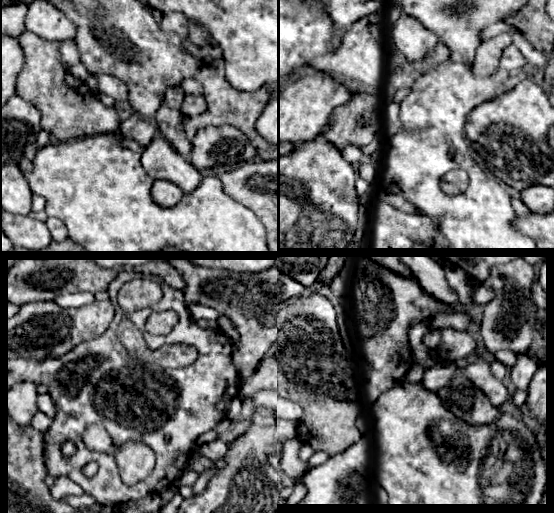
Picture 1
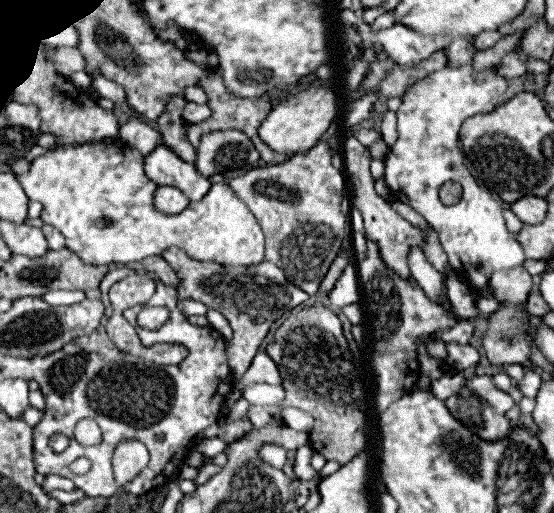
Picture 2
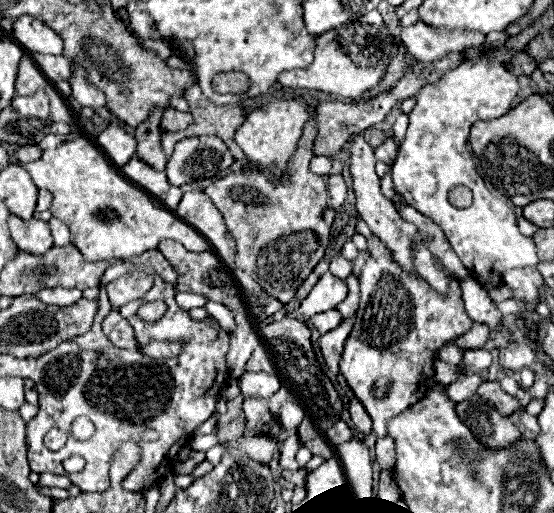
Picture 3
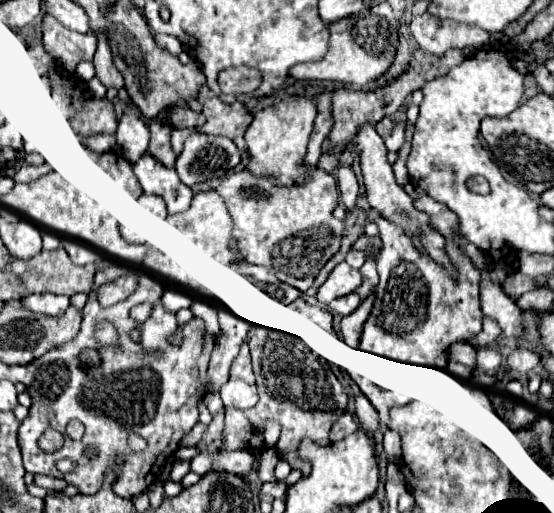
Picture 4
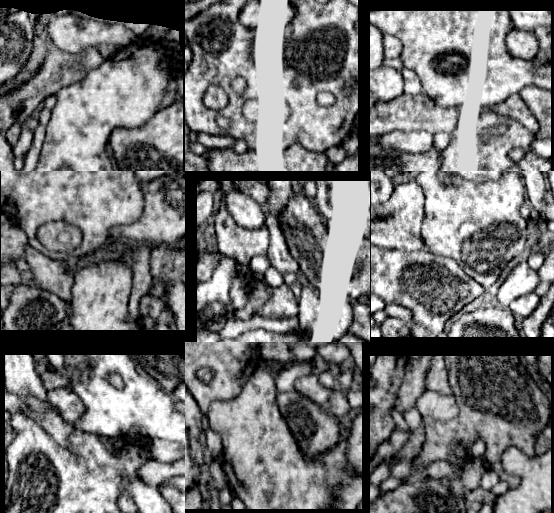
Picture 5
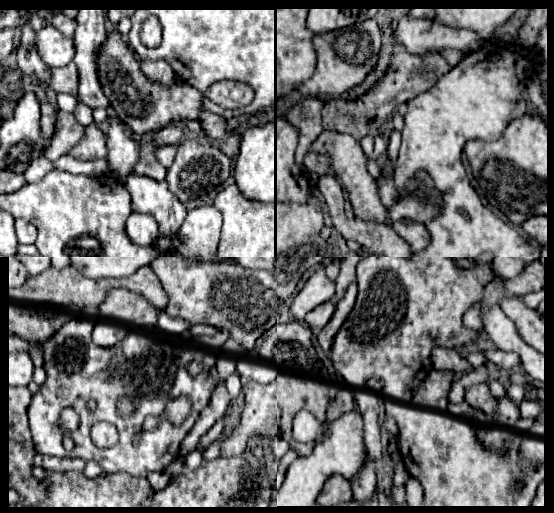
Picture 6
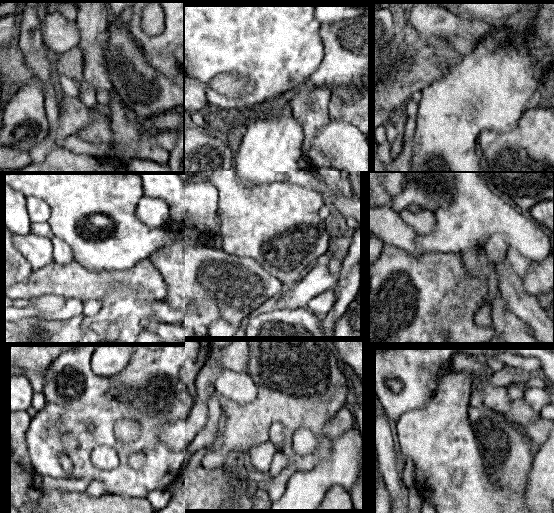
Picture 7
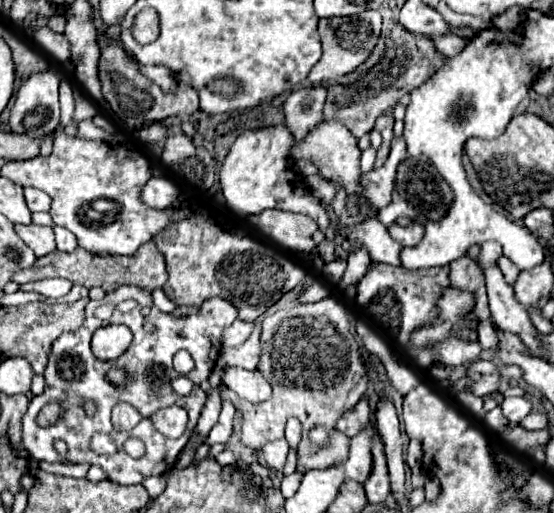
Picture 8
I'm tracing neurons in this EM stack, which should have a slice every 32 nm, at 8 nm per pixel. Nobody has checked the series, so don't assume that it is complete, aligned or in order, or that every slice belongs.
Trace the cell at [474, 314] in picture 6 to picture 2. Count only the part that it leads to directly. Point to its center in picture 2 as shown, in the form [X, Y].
[461, 334]

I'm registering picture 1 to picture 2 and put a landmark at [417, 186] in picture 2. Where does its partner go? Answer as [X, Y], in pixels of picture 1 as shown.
[415, 177]

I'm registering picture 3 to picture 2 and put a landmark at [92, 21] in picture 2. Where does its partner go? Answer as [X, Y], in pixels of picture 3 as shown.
[75, 28]

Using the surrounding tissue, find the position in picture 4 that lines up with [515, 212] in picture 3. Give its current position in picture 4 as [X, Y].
[533, 198]

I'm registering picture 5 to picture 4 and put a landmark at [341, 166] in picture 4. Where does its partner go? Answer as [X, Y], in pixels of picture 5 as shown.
[160, 325]

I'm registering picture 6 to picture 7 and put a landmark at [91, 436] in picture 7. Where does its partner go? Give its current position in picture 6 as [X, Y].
[91, 412]

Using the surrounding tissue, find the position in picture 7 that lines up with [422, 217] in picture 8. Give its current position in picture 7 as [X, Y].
[432, 206]

